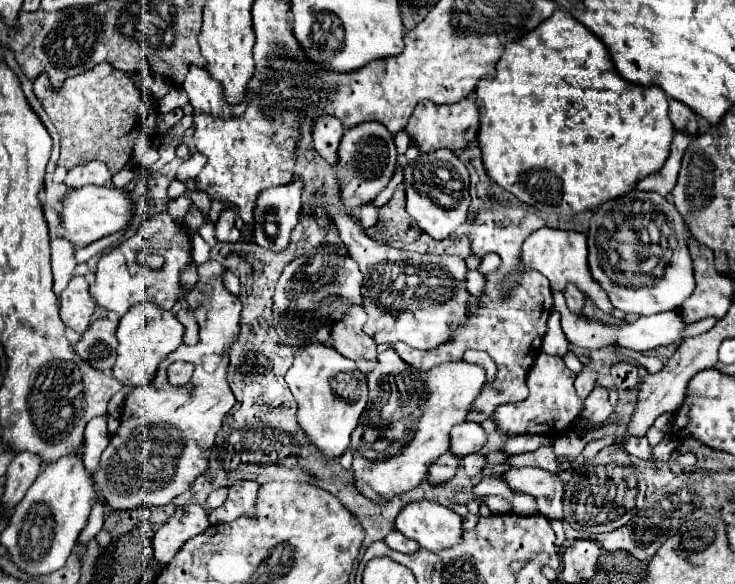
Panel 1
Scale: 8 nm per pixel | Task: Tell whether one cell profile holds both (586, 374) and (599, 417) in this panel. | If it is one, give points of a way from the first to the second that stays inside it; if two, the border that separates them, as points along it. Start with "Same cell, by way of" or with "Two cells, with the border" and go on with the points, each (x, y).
Two cells, with the border (583, 403), (591, 394), (591, 391), (594, 389), (594, 386), (596, 386)

